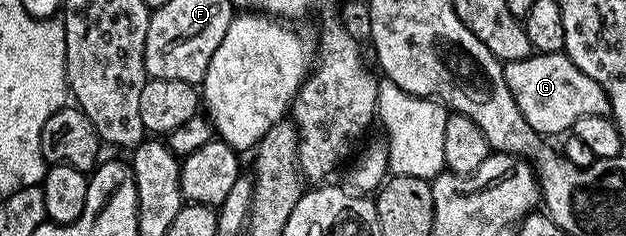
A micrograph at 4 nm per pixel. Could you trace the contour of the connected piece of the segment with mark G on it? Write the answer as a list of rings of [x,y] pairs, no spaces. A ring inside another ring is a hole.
[[[566,52],[535,53],[520,61],[508,61],[503,66],[503,74],[513,99],[517,99],[517,107],[521,107],[521,115],[525,115],[525,123],[540,135],[566,134],[581,115],[604,115],[608,112],[609,102],[597,79],[589,79],[585,71],[569,60]]]

